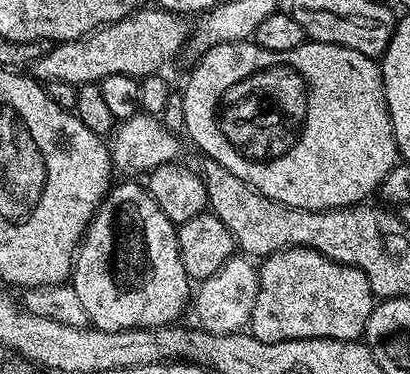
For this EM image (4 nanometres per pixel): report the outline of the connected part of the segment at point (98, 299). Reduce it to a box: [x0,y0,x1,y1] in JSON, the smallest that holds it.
[72,183,192,332]

